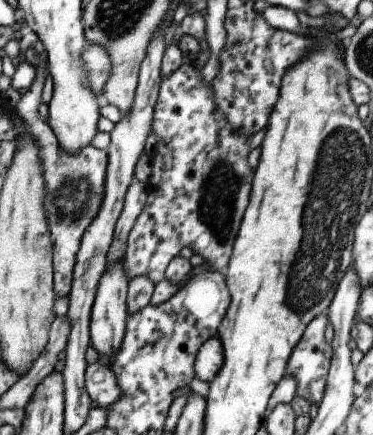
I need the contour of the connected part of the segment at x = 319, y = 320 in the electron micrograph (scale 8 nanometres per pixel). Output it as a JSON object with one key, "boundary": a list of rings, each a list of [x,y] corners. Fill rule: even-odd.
{"boundary":[[[322,313],[311,319],[304,328],[300,339],[292,348],[283,371],[284,376],[292,376],[295,381],[295,395],[317,405],[323,398],[325,381],[331,360],[331,344],[324,340],[324,327],[328,322],[327,314]]]}

